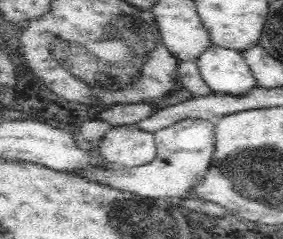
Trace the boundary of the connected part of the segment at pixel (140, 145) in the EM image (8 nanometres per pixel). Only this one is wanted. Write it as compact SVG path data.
M131 125L111 126L97 142L102 158L116 163L122 170L142 167L156 158L152 132Z

